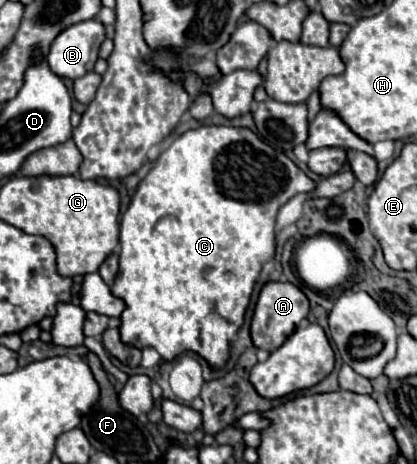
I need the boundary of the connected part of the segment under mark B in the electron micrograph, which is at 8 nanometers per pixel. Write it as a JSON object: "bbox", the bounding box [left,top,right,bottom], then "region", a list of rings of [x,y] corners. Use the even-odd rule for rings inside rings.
{"bbox":[47,18,105,80],"region":[[[97,18],[69,26],[51,44],[51,52],[47,56],[51,72],[69,80],[85,76],[93,70],[103,40],[105,28]]]}

